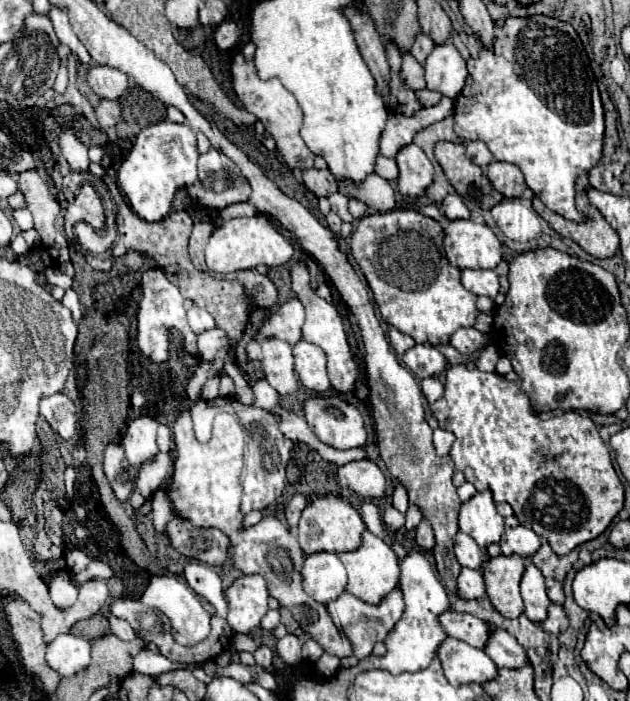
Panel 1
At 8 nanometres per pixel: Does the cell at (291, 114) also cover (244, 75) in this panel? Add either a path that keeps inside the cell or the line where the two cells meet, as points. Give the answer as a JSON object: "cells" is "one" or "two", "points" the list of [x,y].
{"cells":"one","points":[[277,103],[247,87]]}

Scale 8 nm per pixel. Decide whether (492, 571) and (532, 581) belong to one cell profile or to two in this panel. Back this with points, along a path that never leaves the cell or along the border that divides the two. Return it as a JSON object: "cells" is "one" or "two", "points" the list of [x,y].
{"cells":"two","points":[[524,614],[524,601],[520,594],[520,582],[523,578],[523,573],[525,572],[526,566],[528,565],[529,561]]}

